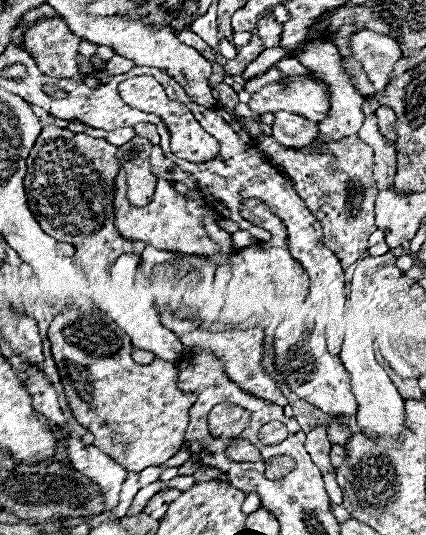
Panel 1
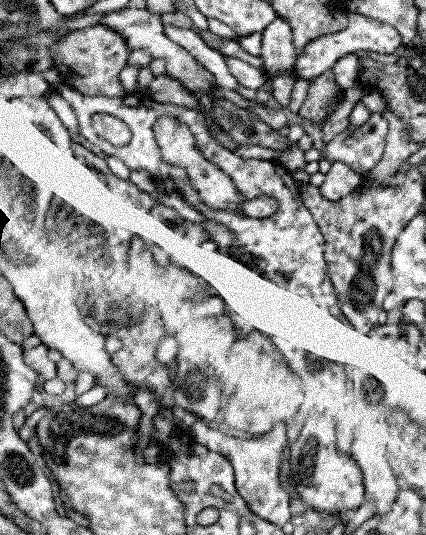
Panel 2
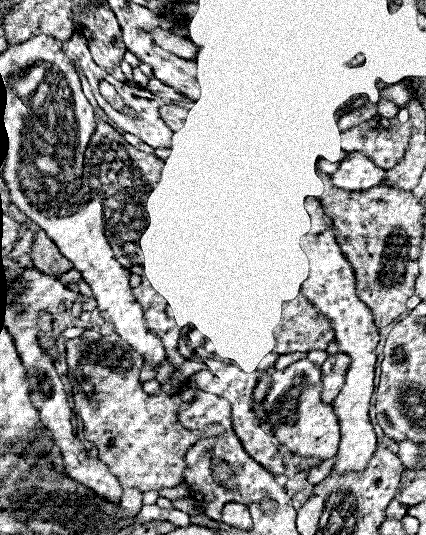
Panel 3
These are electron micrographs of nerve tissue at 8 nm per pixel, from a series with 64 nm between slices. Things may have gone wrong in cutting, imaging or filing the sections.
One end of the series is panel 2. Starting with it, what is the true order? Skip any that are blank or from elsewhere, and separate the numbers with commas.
2, 3, 1

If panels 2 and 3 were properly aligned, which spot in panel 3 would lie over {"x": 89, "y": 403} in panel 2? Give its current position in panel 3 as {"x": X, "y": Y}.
{"x": 106, "y": 333}

